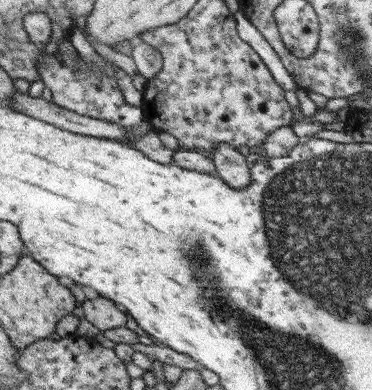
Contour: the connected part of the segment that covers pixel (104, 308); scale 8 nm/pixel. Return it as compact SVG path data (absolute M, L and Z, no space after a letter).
M100 294L95 299L85 300L79 311L101 333L111 328L125 326L126 320L128 320L126 310L117 302Z

